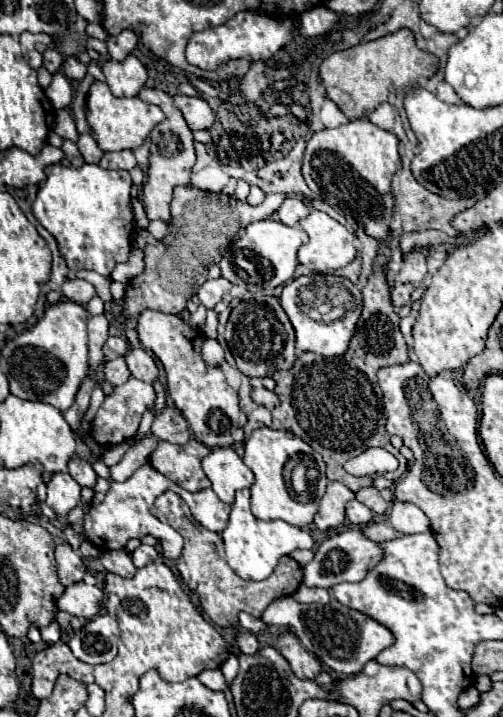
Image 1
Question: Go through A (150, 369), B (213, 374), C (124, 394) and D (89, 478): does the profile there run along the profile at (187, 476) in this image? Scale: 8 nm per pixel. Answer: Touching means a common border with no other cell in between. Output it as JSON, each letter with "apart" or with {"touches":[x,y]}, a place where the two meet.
{"A":"apart","B":{"touches":[201,442]},"C":"apart","D":"apart"}

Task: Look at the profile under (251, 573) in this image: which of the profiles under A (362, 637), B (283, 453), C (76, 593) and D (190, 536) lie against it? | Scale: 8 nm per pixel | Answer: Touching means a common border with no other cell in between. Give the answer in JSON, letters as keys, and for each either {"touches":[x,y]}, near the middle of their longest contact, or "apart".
{"A":"apart","B":{"touches":[270,520]},"C":"apart","D":{"touches":[238,574]}}

